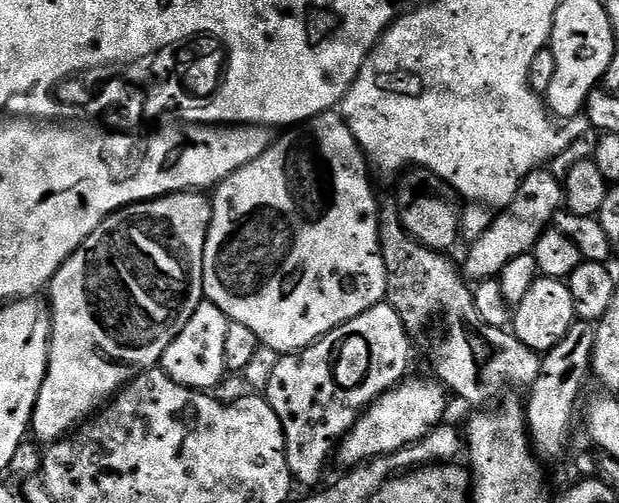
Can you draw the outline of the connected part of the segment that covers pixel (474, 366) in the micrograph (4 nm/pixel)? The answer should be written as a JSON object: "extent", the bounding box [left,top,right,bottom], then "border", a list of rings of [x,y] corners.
{"extent":[379,203,541,410],"border":[[[382,203],[379,208],[379,219],[381,221],[379,226],[381,253],[383,262],[387,266],[385,300],[399,314],[399,318],[403,318],[403,326],[410,334],[423,331],[436,316],[441,316],[442,322],[445,323],[445,337],[442,338],[441,345],[433,352],[433,366],[437,370],[436,379],[452,395],[454,392],[459,399],[474,404],[472,407],[477,410],[500,401],[506,395],[504,392],[508,388],[528,389],[539,378],[541,356],[527,346],[523,346],[523,342],[519,342],[519,338],[514,336],[512,331],[487,326],[487,322],[479,318],[479,310],[475,310],[473,301],[473,288],[467,283],[462,269],[458,265],[456,268],[448,260],[450,257],[446,253],[431,250],[420,244],[418,240],[411,238],[405,227],[401,225],[396,203]]]}

